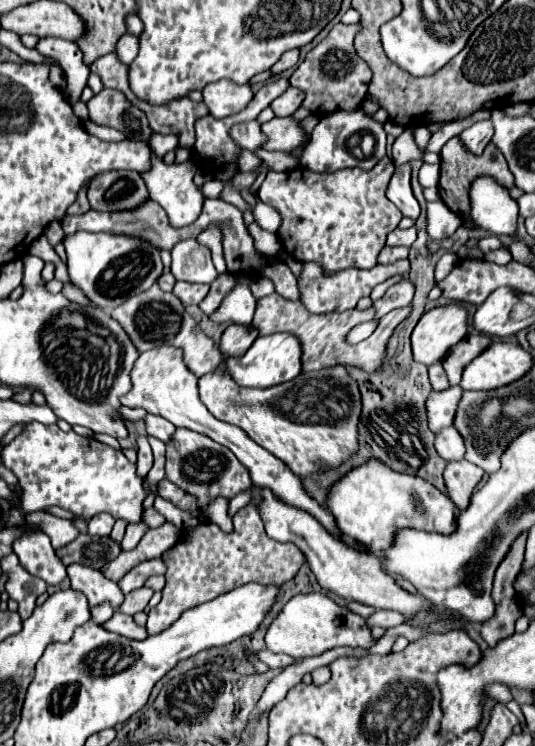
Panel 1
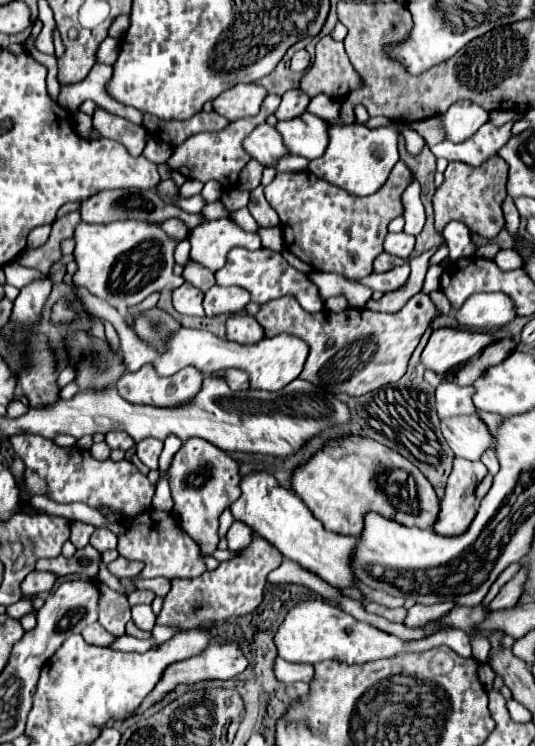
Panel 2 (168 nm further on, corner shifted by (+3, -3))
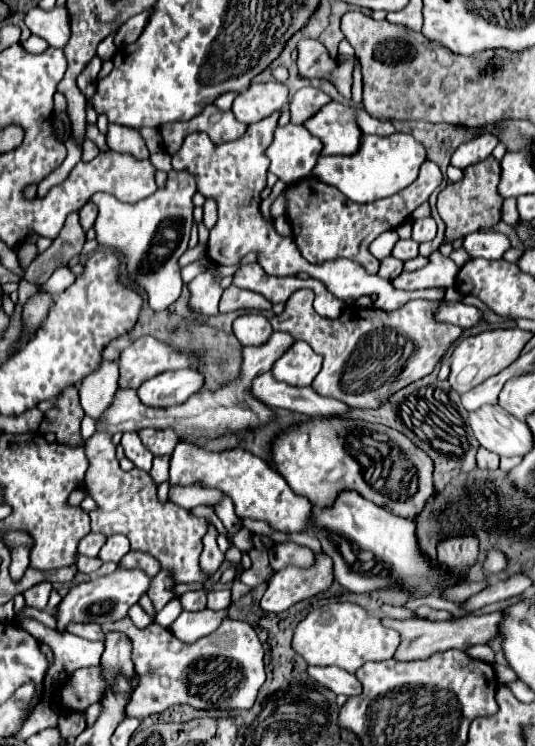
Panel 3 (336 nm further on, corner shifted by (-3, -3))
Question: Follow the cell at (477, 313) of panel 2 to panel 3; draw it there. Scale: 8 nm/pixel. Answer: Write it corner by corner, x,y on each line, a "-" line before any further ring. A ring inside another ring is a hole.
445,301
437,311
437,319
459,325
461,329
467,329
467,327
475,327
483,319
483,311
461,301
457,303

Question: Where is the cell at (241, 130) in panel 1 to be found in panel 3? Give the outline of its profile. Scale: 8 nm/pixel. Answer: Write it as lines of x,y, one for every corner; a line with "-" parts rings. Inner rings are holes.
303,125
277,127
267,157
271,161
269,171
275,173
283,183
295,183
311,177
321,151
321,141
313,137

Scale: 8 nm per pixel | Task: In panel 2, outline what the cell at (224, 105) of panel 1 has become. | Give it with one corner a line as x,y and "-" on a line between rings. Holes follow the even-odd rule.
237,83
235,87
231,87
223,95
219,95
213,101
213,107
219,115
223,115
231,121
237,121
243,117
257,115
265,95
267,95
267,89
261,85

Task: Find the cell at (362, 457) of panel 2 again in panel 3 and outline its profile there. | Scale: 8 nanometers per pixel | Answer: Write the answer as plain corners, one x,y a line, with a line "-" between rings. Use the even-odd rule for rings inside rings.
313,419
299,427
283,433
273,445
273,461
277,471
287,477
289,487
307,497
315,507
331,507
341,491
357,491
361,497
373,501
379,507
389,509
393,515
413,521
419,511
425,509
427,501
435,495
433,491
433,461
427,453
417,449
403,433
365,421
353,419

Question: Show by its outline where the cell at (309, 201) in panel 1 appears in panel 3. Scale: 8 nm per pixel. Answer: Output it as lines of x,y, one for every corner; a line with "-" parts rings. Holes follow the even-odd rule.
427,159
419,169
419,177
409,187
387,199
365,205
351,203
351,199
347,199
337,187
329,187
315,177
295,181
283,189
285,215
291,223
293,241
297,243
301,255
315,265
343,257
359,263
367,273
375,275
379,269
379,259
373,257
369,251
371,241
377,239
383,231
395,229
397,225
405,223
409,215
429,199
429,195
441,185
441,181
443,175
439,167

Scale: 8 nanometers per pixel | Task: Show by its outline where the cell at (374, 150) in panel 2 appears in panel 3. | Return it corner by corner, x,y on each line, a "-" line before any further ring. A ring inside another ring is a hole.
393,133
387,137
361,135
357,153
321,157
313,169
313,175
337,187
345,197
355,203
371,203
389,195
395,195
403,187
411,185
417,177
419,165
425,161
425,149
407,133

